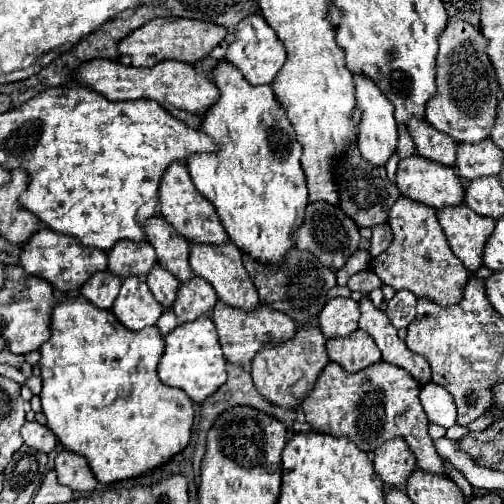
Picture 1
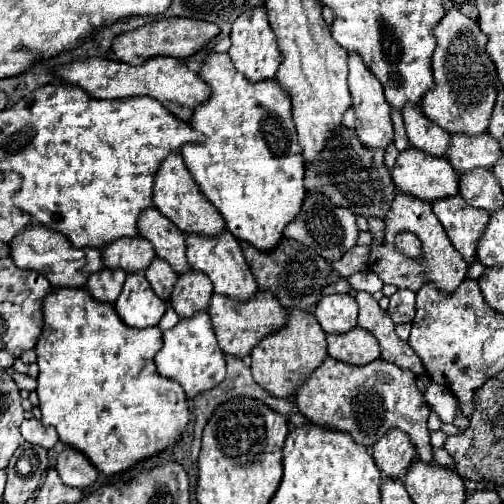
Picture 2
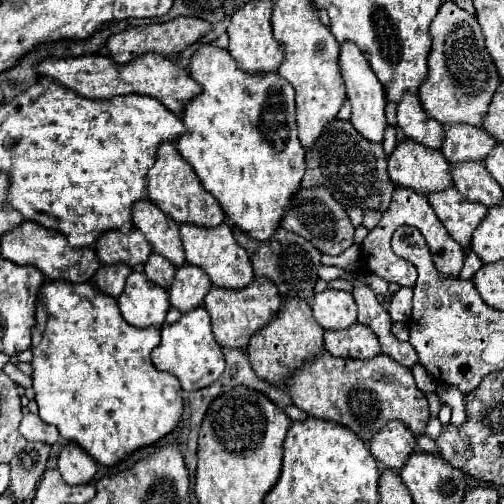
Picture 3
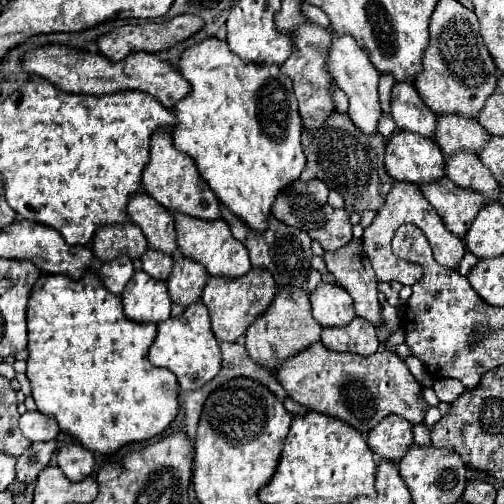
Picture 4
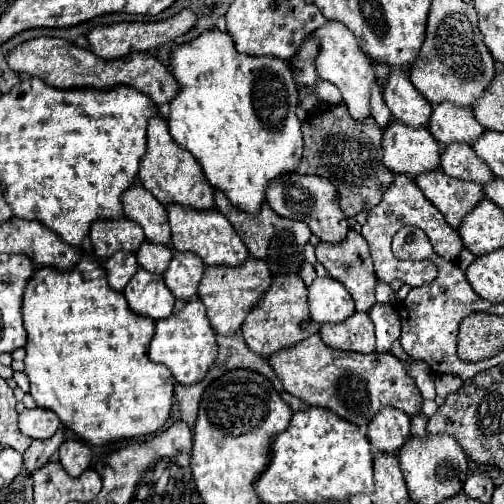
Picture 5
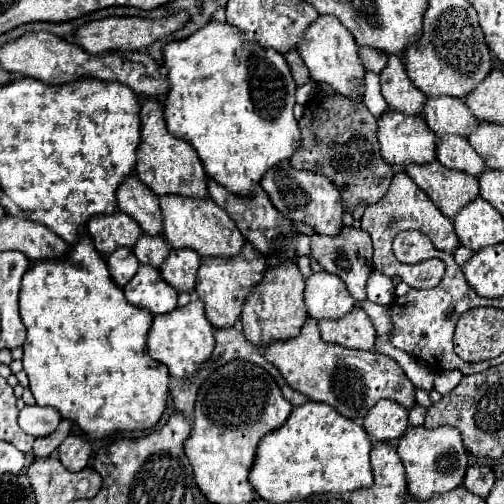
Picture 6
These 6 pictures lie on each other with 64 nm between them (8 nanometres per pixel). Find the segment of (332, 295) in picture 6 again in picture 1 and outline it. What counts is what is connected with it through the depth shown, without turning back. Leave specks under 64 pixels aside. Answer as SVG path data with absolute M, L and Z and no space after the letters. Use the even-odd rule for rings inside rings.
M332 298L320 312L320 330L326 338L342 338L358 328L358 302L352 298Z

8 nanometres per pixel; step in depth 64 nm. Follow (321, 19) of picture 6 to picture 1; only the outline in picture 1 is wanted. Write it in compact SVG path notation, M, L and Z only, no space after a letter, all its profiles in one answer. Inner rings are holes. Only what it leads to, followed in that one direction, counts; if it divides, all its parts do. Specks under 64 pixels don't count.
M356 74L354 76L354 90L356 90L356 106L362 112L360 126L358 126L358 148L360 148L362 156L368 162L384 166L386 160L396 150L396 142L398 142L394 108L392 108L392 104L388 104L388 98L380 92L380 88L368 76L364 76L364 74Z

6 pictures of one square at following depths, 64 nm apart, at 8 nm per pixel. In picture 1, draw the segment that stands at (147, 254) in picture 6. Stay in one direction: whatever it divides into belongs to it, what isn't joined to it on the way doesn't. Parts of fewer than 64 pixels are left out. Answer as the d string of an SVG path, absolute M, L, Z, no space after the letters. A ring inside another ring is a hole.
M156 264L148 276L146 276L146 282L148 282L148 288L150 292L154 294L154 298L164 306L164 308L170 308L172 306L172 300L176 298L176 288L180 286L178 278L172 276L166 268L162 268L160 264Z

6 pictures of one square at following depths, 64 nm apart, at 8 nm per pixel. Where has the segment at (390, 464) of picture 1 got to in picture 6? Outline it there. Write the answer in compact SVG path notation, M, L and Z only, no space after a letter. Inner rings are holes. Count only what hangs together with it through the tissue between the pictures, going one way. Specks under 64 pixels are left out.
M380 400L376 402L366 418L364 418L364 430L372 440L392 442L402 436L402 432L408 426L408 410L394 402L394 400Z

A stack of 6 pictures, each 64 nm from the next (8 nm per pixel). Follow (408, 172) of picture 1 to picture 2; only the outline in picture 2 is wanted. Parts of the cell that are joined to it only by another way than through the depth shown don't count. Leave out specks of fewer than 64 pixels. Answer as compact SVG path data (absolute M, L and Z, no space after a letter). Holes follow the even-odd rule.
M414 146L398 154L390 174L402 192L426 202L434 202L448 194L458 194L458 174L448 160L420 152L420 148Z

